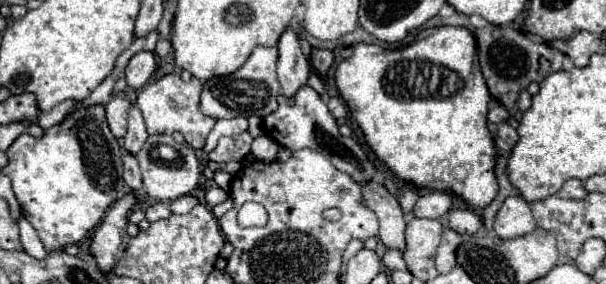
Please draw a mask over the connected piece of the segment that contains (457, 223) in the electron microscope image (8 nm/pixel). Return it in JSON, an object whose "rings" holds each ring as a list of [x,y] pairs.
{"rings":[[[454,209],[448,213],[446,223],[460,235],[474,235],[482,227],[482,217],[472,209]]]}

